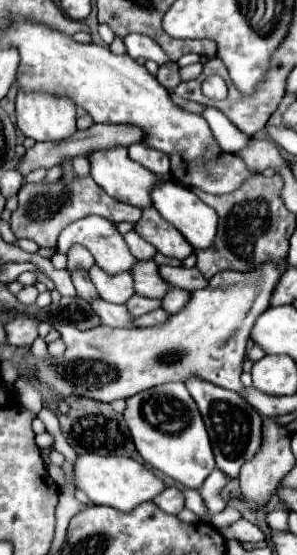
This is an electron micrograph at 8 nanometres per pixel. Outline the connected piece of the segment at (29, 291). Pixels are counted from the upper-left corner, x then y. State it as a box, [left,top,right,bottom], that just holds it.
[17,285,37,305]

